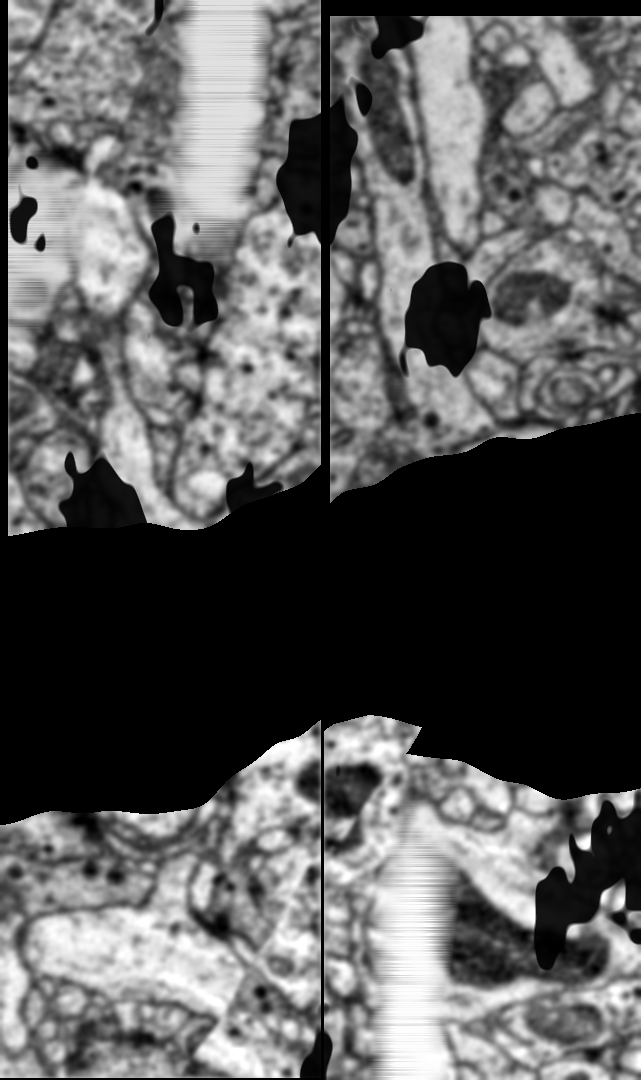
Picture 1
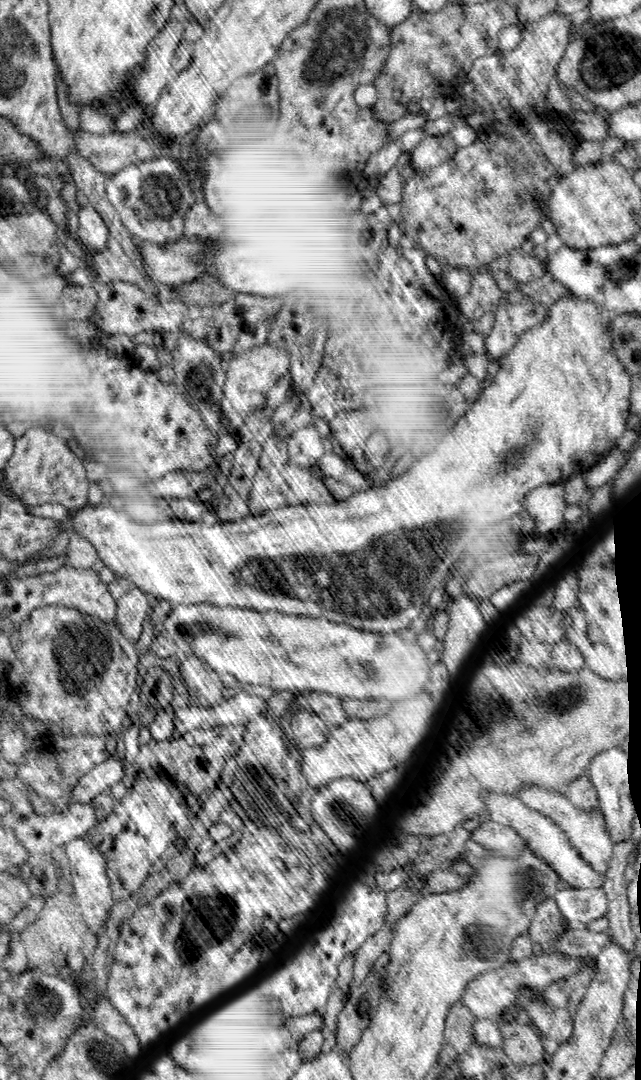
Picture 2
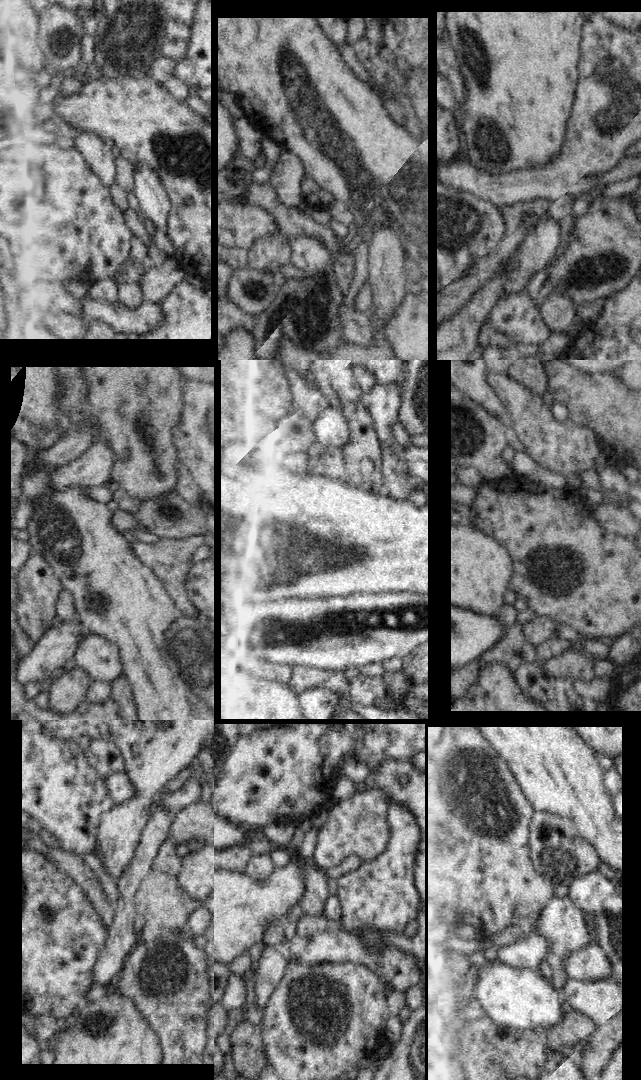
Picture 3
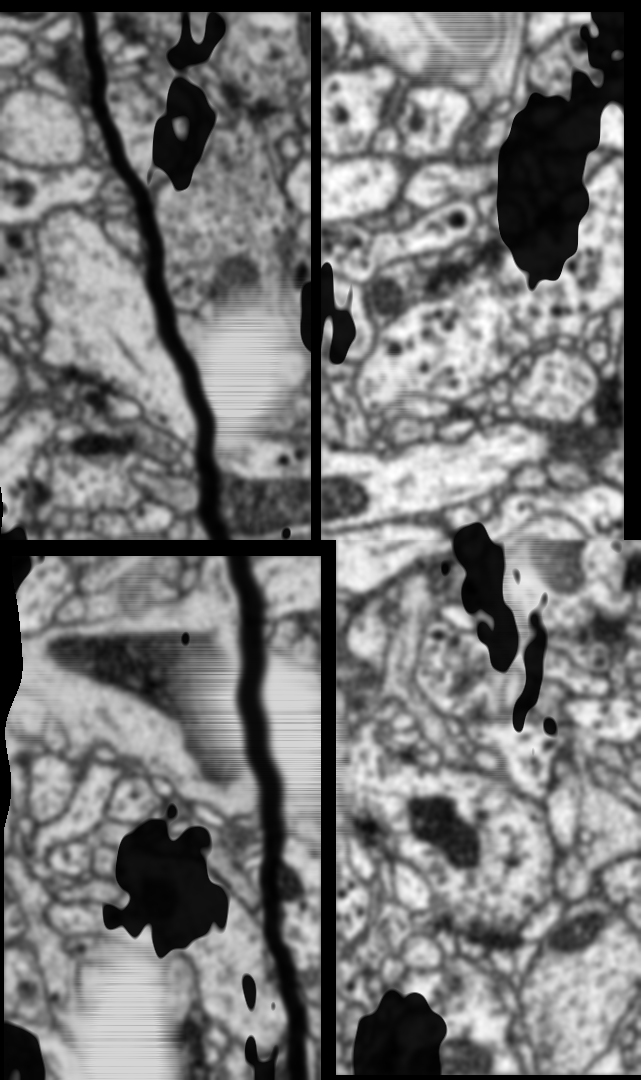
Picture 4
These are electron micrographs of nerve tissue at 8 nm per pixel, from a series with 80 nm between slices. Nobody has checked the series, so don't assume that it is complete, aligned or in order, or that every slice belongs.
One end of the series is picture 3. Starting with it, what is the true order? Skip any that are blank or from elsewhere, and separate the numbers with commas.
3, 2, 4, 1

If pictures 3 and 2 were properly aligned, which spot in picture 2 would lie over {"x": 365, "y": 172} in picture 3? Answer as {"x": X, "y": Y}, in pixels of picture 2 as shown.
{"x": 460, "y": 501}

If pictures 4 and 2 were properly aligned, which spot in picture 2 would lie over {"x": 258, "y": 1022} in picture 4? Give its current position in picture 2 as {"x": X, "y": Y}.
{"x": 384, "y": 1068}

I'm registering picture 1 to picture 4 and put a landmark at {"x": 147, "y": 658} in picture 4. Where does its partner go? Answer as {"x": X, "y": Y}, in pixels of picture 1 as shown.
{"x": 455, "y": 923}

